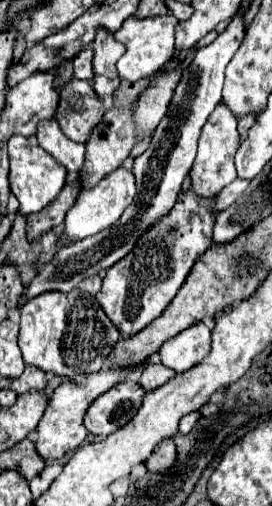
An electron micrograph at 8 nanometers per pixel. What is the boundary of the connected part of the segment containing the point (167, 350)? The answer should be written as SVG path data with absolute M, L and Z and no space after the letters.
M198 322L178 336L166 340L160 350L160 362L174 372L184 372L208 356L210 350L210 328L204 322Z

